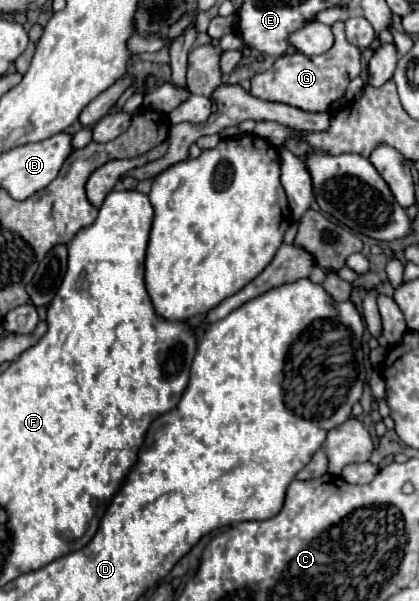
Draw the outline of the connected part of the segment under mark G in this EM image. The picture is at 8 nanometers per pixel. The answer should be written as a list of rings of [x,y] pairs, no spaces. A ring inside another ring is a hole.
[[[337,21],[335,23],[335,45],[327,53],[319,57],[309,57],[303,53],[277,57],[275,63],[267,71],[251,77],[251,95],[259,99],[271,99],[271,101],[295,105],[305,111],[327,111],[333,101],[345,95],[349,81],[355,79],[359,71],[361,71],[359,49],[345,39],[343,23]]]

